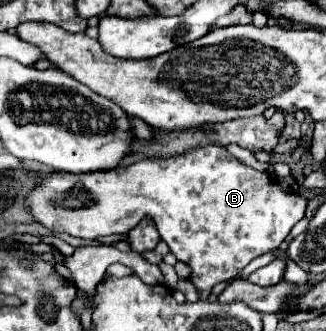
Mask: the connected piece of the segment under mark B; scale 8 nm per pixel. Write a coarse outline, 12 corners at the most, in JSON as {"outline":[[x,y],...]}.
{"outline":[[225,147],[35,173],[53,233],[145,215],[207,299],[303,219],[303,195]]}

